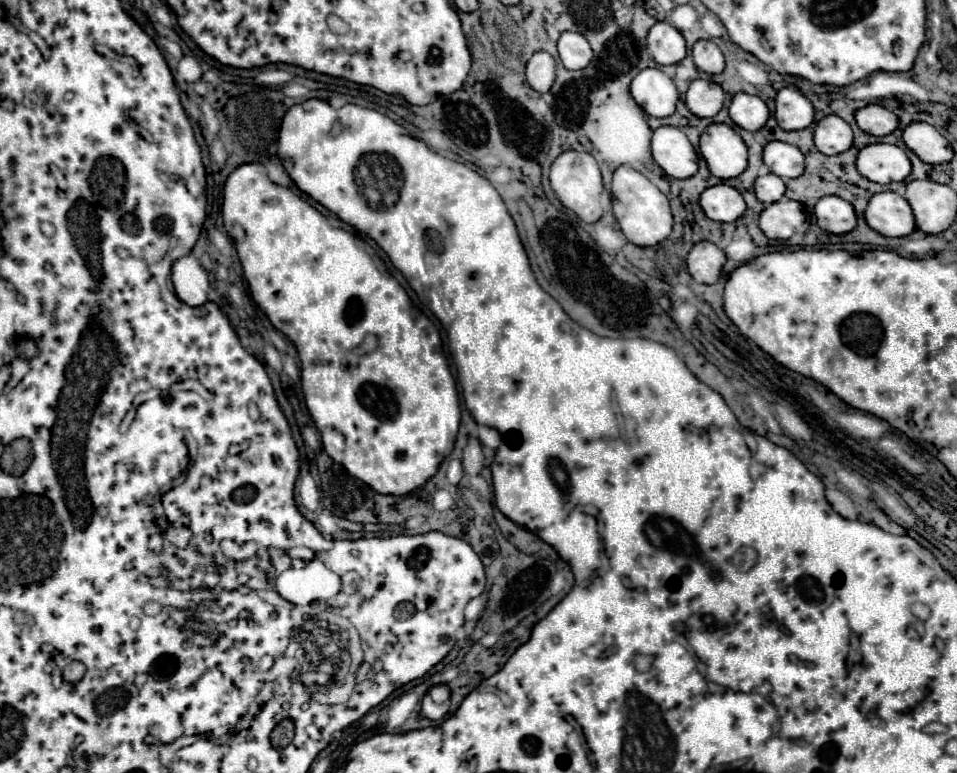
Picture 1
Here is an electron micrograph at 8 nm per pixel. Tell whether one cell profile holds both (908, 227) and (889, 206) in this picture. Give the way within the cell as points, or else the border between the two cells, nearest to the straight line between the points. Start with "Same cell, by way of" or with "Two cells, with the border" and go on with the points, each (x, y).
Same cell, by way of (895, 220)

